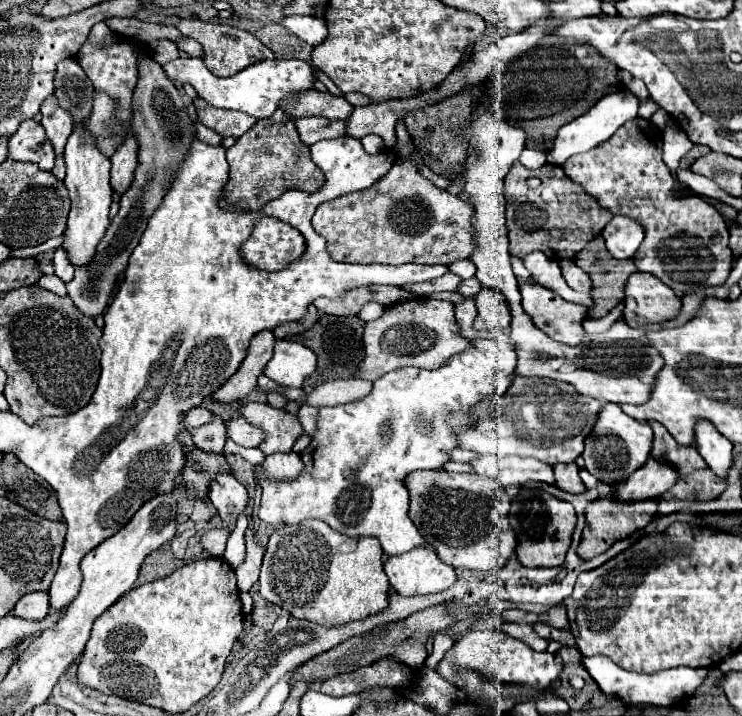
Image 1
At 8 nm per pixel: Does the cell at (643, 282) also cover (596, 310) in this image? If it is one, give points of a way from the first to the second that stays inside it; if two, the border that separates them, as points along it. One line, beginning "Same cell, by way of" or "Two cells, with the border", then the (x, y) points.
Two cells, with the border (623, 301), (625, 297), (623, 288), (626, 286), (628, 277), (632, 273), (635, 273), (637, 270)

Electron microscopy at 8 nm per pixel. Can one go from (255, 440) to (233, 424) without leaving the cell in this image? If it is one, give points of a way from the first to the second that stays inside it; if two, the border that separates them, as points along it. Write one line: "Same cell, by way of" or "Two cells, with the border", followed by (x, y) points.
Same cell, by way of (253, 440)

